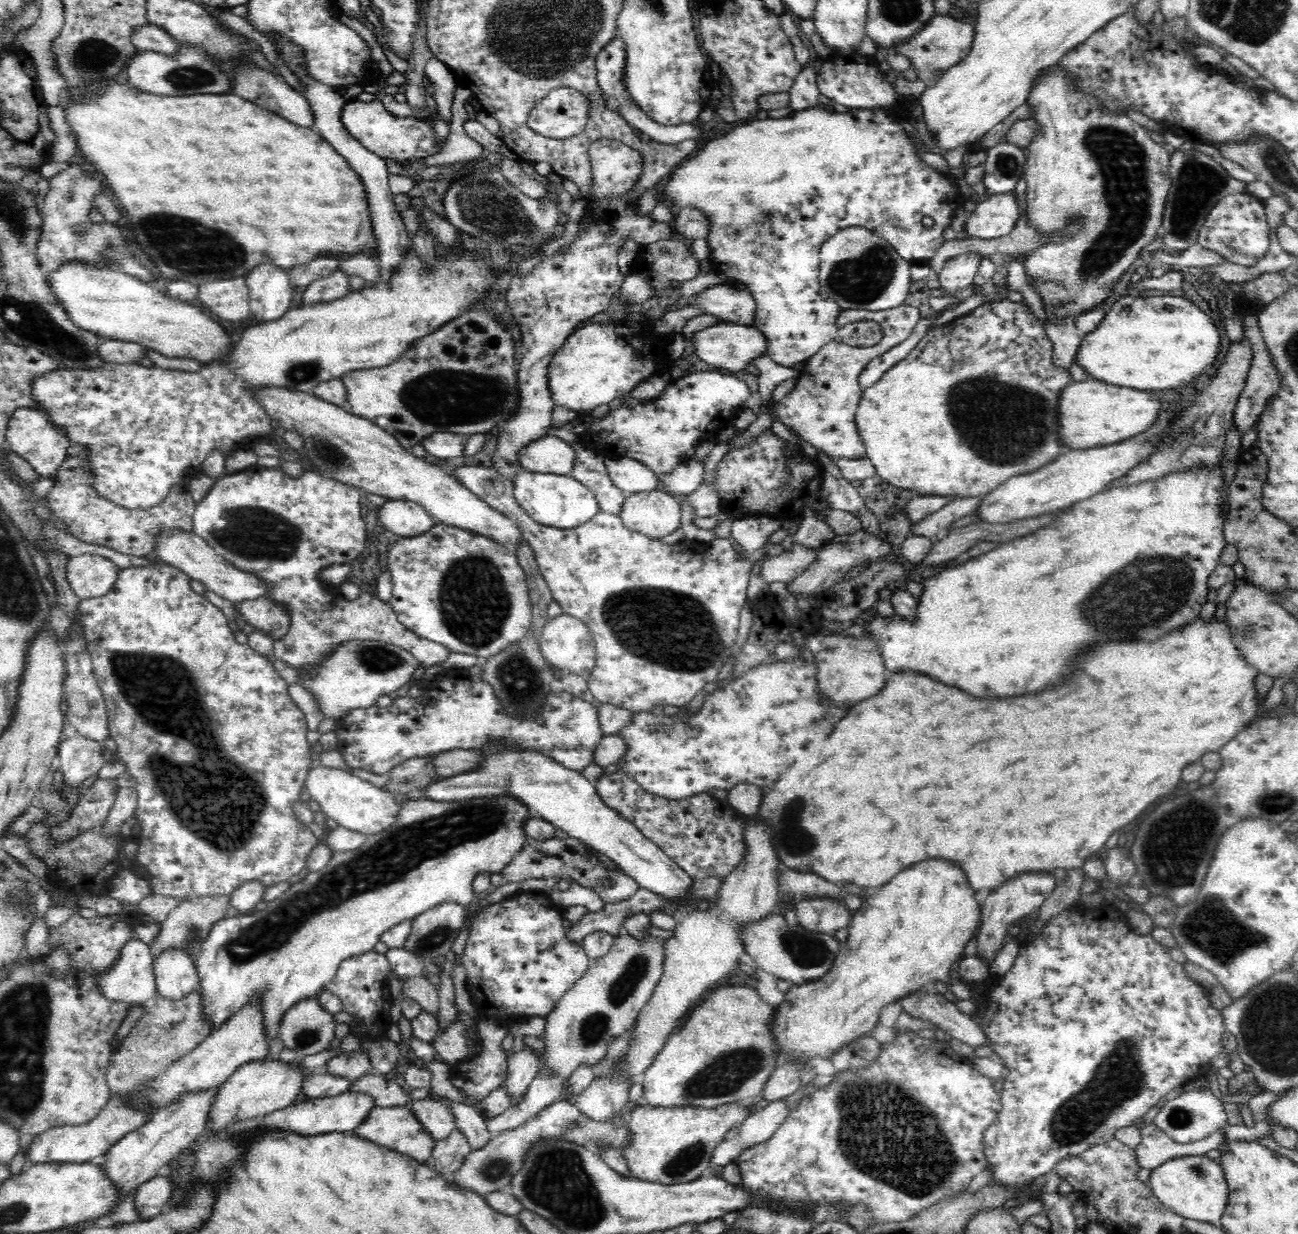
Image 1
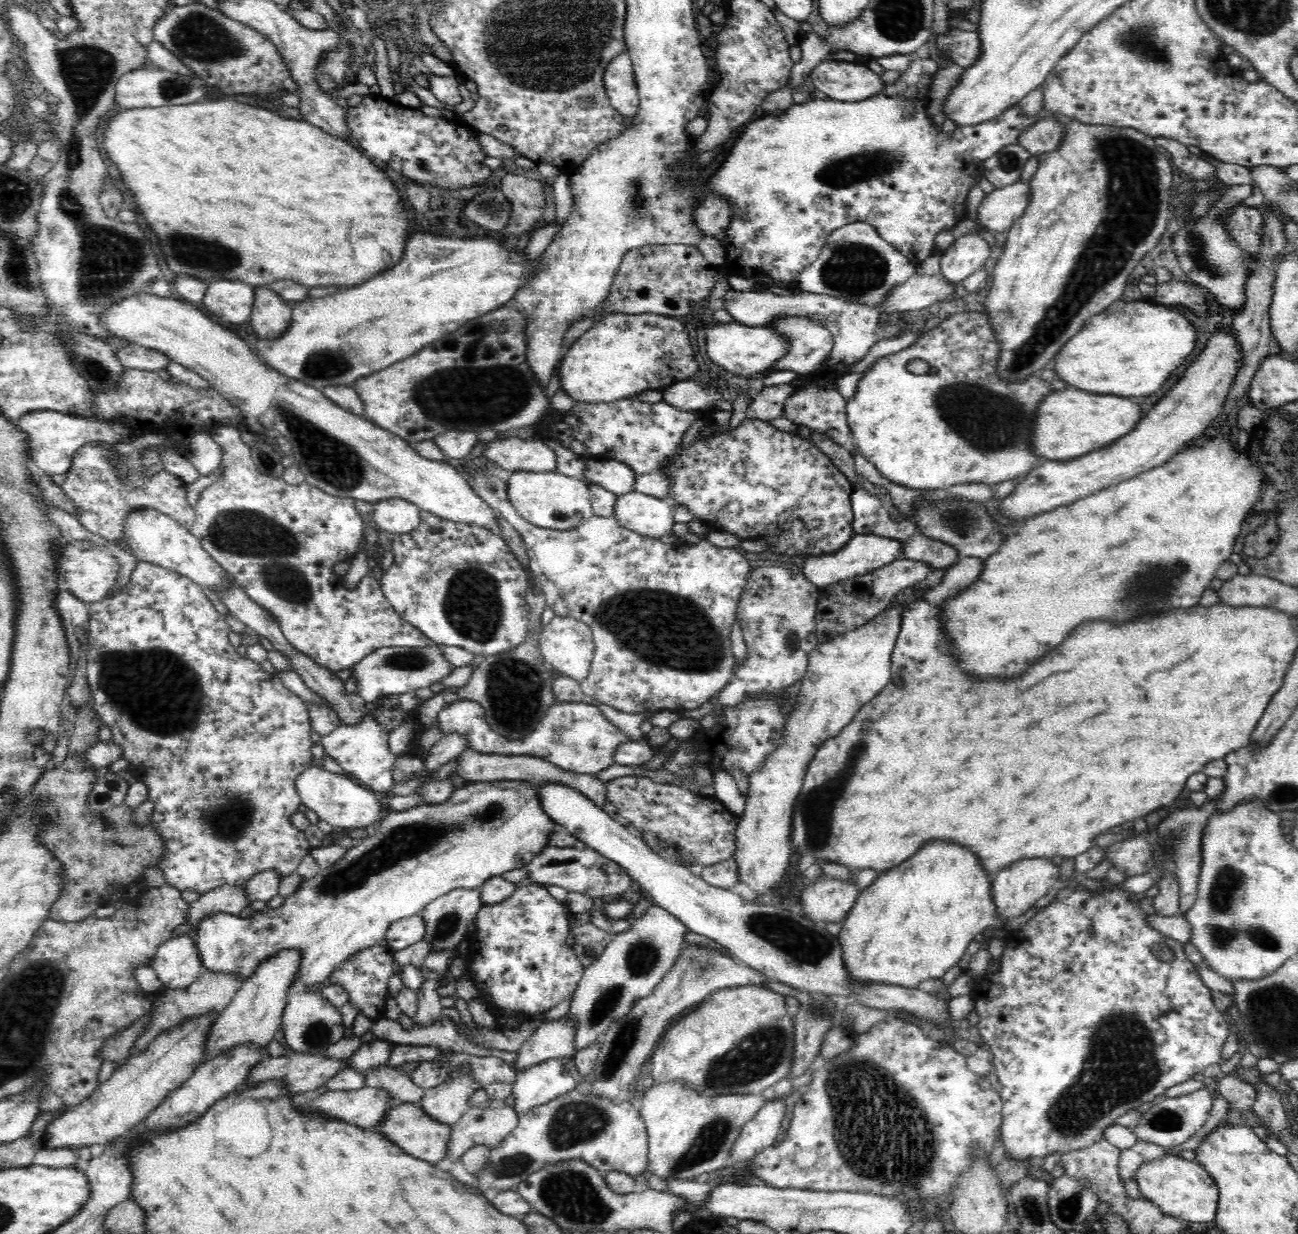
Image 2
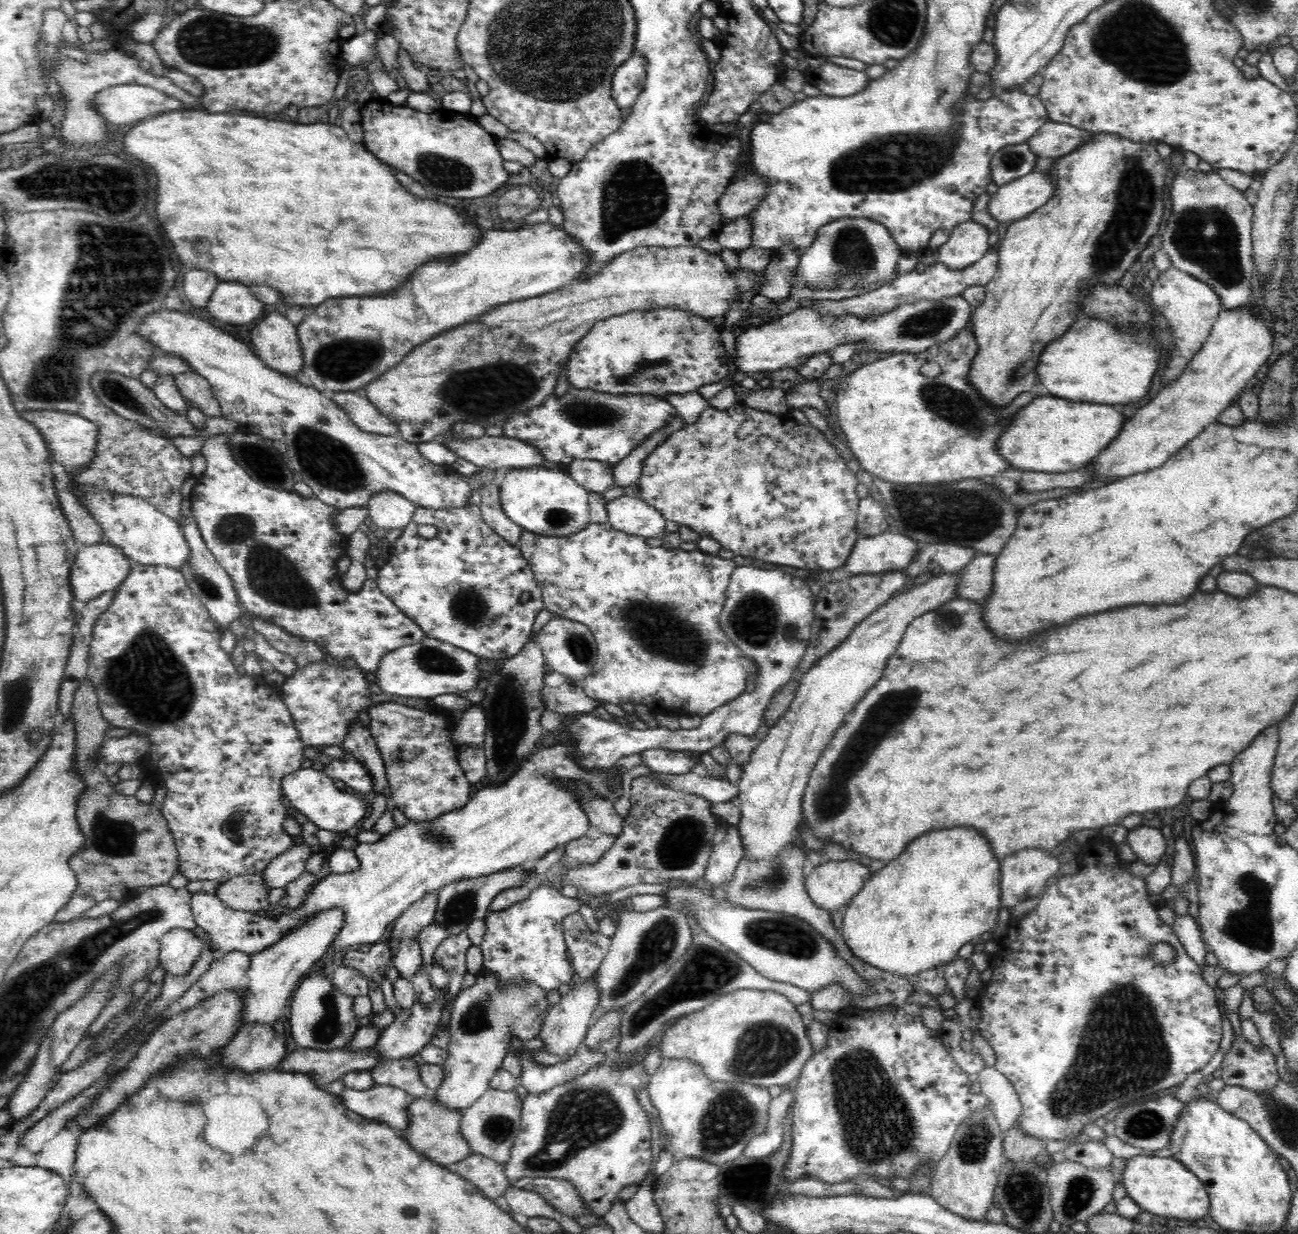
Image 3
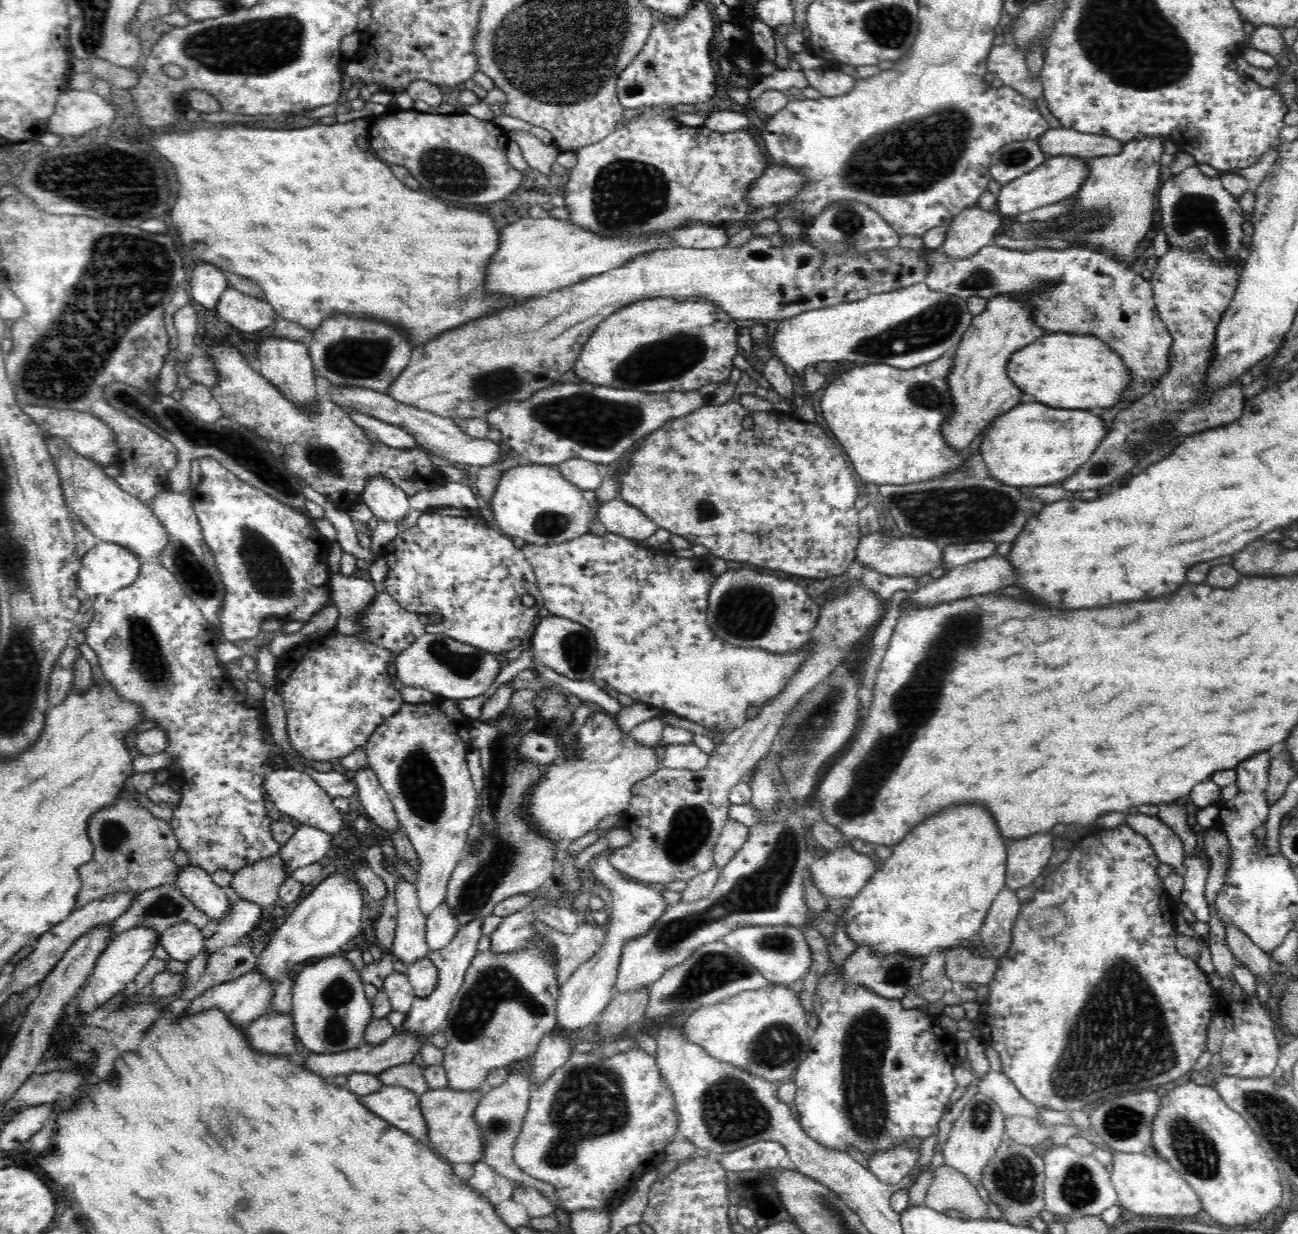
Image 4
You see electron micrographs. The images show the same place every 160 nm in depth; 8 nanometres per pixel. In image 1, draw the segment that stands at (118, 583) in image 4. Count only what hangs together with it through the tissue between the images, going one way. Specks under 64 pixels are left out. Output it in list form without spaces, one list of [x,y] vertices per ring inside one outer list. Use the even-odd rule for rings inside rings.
[[[87,553],[70,557],[66,576],[77,598],[92,600],[112,590],[120,571],[108,558]]]

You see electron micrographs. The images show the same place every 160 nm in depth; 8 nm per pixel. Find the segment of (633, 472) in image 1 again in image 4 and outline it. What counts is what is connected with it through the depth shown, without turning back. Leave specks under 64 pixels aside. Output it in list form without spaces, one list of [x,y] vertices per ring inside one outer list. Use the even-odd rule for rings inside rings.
[[[570,458],[570,460],[560,462],[557,467],[568,482],[578,486],[589,495],[602,484],[602,476],[600,476],[595,462]]]

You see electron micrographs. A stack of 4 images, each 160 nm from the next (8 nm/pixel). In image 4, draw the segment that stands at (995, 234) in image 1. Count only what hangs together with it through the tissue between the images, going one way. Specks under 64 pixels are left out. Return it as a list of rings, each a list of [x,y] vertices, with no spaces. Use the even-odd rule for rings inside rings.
[[[1056,156],[1052,157],[1044,164],[1040,164],[1038,168],[1034,168],[1030,172],[1023,174],[1012,182],[1006,183],[1000,188],[994,208],[999,214],[1004,216],[1022,214],[1022,212],[1030,212],[1041,206],[1056,204],[1065,198],[1071,198],[1081,189],[1081,184],[1088,176],[1089,168],[1087,168],[1085,159],[1079,156]]]

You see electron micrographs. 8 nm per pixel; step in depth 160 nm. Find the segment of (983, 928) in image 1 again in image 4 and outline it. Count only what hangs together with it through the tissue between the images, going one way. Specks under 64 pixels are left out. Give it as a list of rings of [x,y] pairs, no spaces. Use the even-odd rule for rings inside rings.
[[[1036,834],[1008,843],[1005,886],[1017,891],[1030,886],[1048,867],[1058,834]]]

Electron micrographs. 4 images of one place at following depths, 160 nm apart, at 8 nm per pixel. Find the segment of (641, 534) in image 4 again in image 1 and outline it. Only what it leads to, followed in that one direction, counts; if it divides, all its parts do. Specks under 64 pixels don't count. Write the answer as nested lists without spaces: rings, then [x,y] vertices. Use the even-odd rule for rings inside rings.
[[[662,490],[627,494],[620,518],[626,528],[659,539],[680,528],[679,498]]]

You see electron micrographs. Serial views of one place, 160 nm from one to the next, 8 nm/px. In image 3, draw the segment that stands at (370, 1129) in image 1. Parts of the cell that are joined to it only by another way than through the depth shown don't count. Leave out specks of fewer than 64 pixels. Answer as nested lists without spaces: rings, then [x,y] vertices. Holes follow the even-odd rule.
[[[431,1095],[417,1097],[408,1107],[409,1123],[402,1132],[403,1139],[420,1154],[432,1162],[448,1165],[460,1162],[471,1152],[469,1142],[461,1135],[462,1110],[452,1110],[440,1106]]]

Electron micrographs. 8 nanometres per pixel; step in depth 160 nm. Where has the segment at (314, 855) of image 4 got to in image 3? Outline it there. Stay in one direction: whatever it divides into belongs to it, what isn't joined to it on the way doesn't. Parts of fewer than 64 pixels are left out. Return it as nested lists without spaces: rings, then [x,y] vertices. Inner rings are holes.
[[[298,839],[298,843],[270,861],[270,864],[263,870],[262,878],[265,885],[270,889],[286,887],[288,882],[296,880],[302,872],[306,871],[306,859],[313,853],[309,846]]]

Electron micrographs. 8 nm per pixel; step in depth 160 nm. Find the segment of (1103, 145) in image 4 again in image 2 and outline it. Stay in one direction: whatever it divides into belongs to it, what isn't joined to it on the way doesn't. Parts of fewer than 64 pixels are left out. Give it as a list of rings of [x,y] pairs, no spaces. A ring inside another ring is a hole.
[[[1046,116],[1040,120],[1034,121],[1022,134],[1018,135],[1017,143],[1038,156],[1042,153],[1056,150],[1062,142],[1065,133],[1065,126],[1057,117]]]

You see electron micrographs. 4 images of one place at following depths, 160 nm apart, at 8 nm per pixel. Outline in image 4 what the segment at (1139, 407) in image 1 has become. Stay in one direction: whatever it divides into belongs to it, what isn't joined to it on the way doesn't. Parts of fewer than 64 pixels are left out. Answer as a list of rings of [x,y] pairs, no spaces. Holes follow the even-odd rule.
[[[1038,401],[1021,404],[990,424],[979,446],[989,476],[1006,485],[1022,488],[1060,483],[1090,460],[1108,432],[1098,410],[1056,410]]]

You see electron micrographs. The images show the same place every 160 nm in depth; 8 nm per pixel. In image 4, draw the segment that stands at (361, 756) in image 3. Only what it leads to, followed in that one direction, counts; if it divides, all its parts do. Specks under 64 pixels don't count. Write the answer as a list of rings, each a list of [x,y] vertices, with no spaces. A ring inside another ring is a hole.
[[[370,766],[356,772],[355,784],[366,816],[370,817],[378,828],[386,830],[389,834],[403,829],[386,790],[380,785],[378,776]]]

